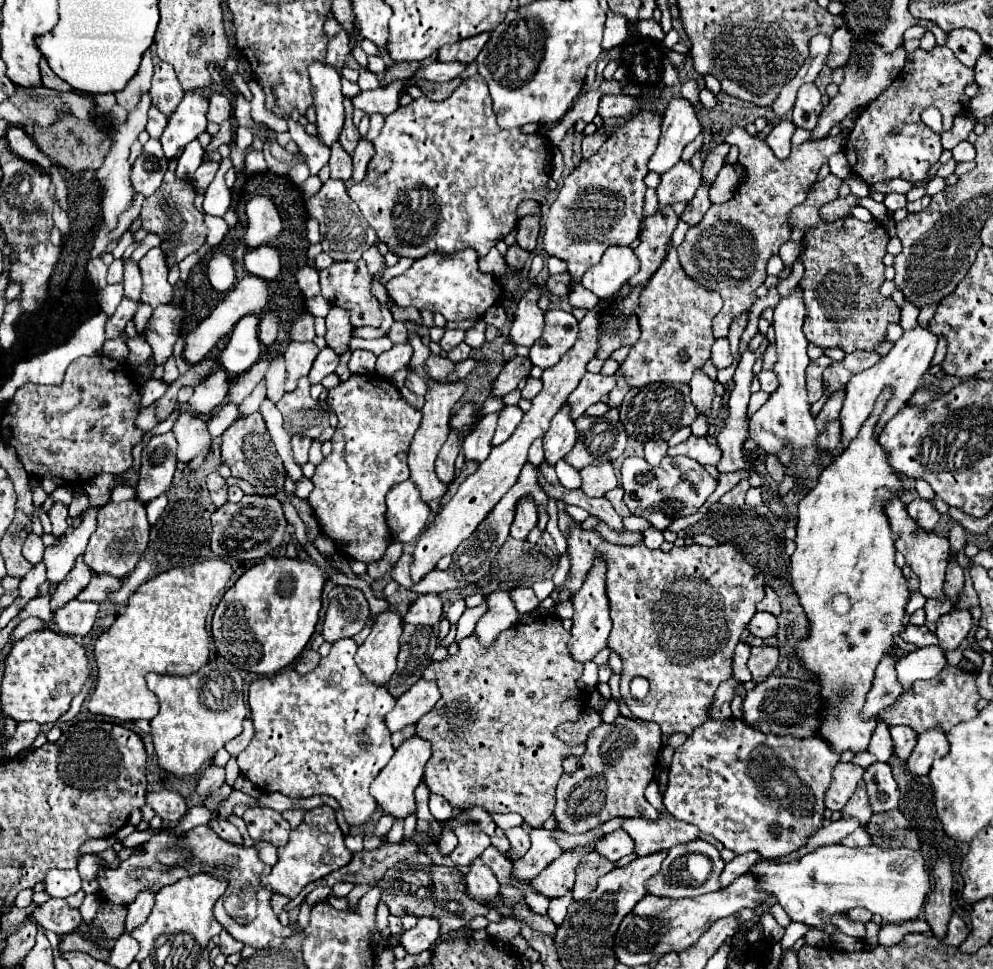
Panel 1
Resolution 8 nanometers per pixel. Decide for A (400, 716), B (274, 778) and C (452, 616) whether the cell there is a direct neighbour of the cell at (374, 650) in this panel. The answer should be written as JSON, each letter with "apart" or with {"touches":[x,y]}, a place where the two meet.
{"A":"apart","B":{"touches":[362,673]},"C":"apart"}

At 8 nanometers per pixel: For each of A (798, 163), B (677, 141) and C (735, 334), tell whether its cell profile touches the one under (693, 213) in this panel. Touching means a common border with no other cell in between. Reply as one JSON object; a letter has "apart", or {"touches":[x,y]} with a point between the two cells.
{"A":{"touches":[702,217]},"B":"apart","C":"apart"}

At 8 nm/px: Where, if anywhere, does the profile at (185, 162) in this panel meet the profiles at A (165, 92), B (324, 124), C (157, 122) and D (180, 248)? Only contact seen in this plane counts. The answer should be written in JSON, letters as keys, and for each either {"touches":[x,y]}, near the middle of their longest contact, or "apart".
{"A":"apart","B":"apart","C":"apart","D":{"touches":[177,174]}}

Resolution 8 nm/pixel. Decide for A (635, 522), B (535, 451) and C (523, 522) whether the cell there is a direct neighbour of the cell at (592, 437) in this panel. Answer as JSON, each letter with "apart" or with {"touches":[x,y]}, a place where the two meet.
{"A":"apart","B":"apart","C":"apart"}

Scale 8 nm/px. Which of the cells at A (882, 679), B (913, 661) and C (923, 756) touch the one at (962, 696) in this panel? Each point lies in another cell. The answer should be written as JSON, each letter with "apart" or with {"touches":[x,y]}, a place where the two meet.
{"A":{"touches":[891,704]},"B":{"touches":[926,679]},"C":{"touches":[933,728]}}

